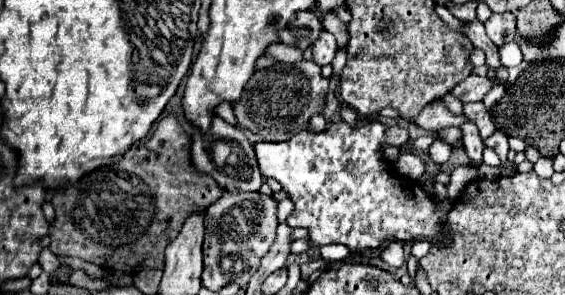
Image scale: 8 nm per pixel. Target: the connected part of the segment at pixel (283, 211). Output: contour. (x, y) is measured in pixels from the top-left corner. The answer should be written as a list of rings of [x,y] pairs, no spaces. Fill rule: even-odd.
[[[285,198],[284,200],[280,201],[277,209],[278,223],[286,220],[293,213],[293,210],[294,204],[291,202],[290,198]]]

